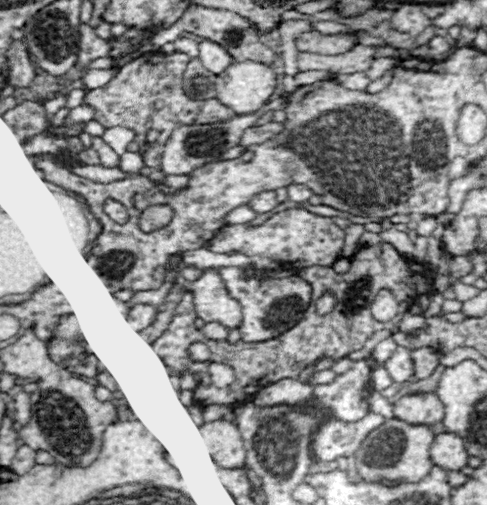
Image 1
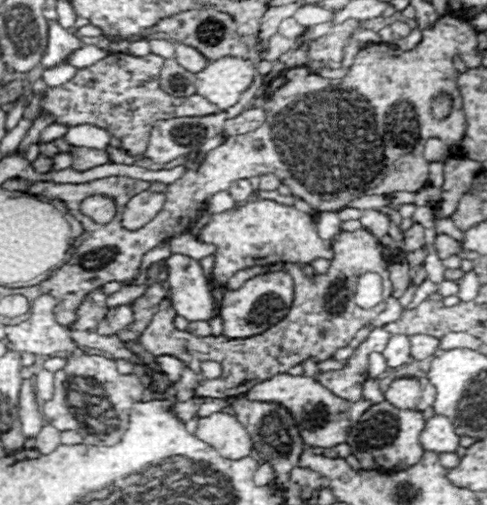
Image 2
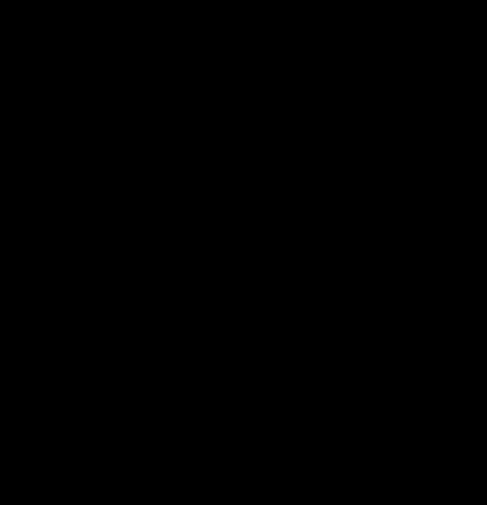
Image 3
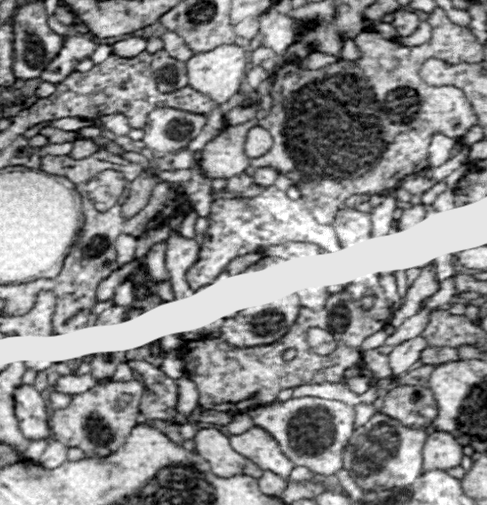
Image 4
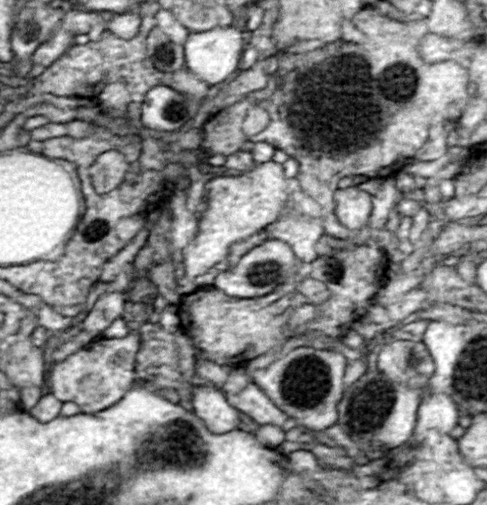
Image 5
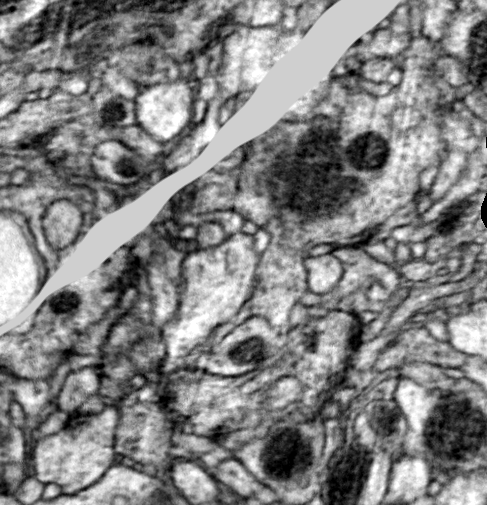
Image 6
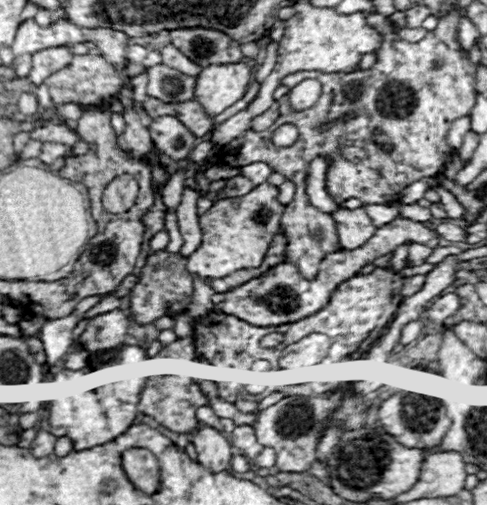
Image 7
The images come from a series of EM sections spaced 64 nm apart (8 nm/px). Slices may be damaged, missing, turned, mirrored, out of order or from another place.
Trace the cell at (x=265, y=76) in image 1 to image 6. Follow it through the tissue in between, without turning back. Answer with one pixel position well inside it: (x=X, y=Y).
(x=162, y=112)

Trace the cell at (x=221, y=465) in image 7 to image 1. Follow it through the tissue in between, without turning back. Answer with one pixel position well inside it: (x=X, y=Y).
(x=221, y=441)

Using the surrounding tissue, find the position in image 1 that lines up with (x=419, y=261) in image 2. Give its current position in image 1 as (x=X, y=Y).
(x=434, y=278)

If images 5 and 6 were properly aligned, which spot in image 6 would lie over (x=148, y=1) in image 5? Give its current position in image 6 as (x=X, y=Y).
(x=97, y=57)

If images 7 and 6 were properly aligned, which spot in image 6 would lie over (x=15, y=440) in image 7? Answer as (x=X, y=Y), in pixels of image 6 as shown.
(x=2, y=488)

